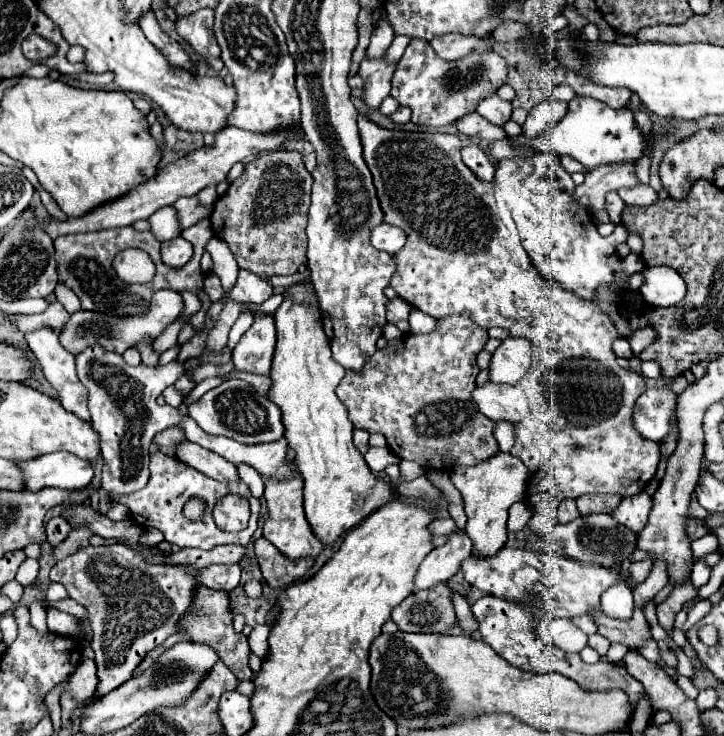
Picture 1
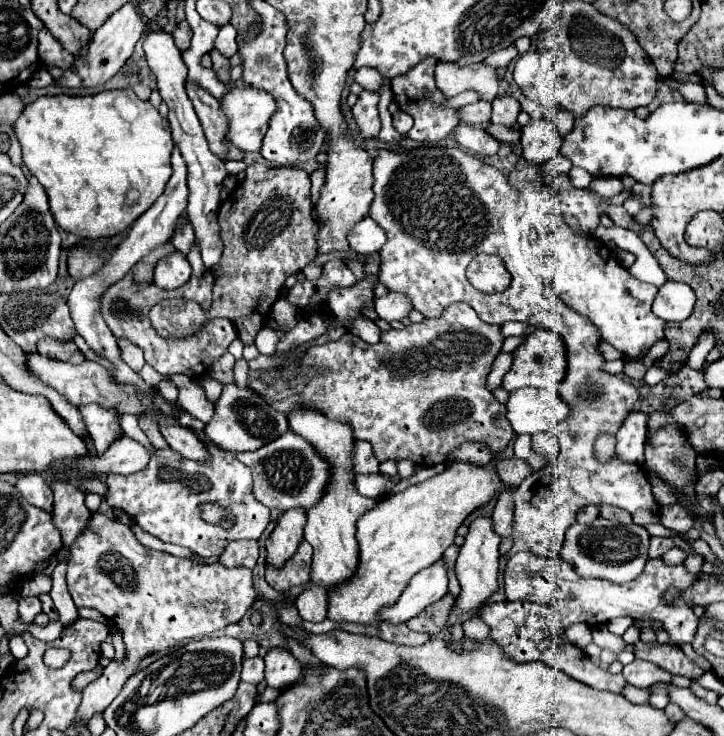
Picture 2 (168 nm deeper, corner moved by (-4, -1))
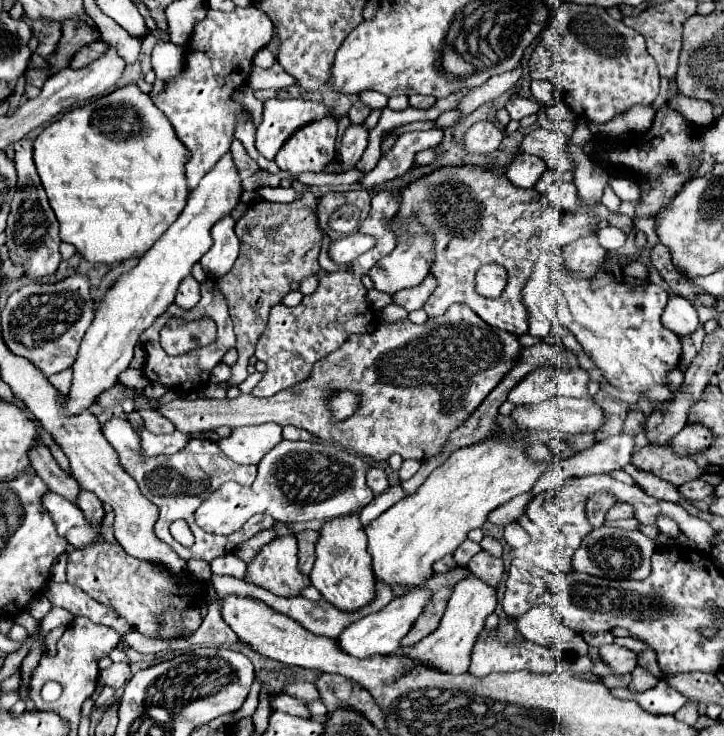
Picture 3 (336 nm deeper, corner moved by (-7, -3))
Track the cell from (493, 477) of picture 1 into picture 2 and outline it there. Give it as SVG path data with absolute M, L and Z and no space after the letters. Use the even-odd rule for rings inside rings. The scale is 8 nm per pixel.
M479 517L471 523L469 535L465 537L465 545L459 551L455 573L461 585L459 595L455 597L455 605L461 613L469 613L485 605L485 601L497 591L497 573L499 573L499 543L501 537L493 531L491 519Z

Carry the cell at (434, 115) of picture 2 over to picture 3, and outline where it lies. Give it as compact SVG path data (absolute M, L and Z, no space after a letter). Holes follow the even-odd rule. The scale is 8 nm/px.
M442 129L402 133L398 137L396 145L390 149L390 153L380 157L378 165L362 179L362 185L364 187L374 187L374 185L378 185L382 181L388 181L388 179L404 175L410 169L412 157L414 157L416 151L432 149L438 143L442 143L442 139L444 139L444 131Z

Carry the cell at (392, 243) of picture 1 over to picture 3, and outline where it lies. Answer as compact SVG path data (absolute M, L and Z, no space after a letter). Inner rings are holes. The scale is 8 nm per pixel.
M356 231L356 233L346 235L346 237L338 239L336 243L332 243L330 257L336 263L352 263L356 257L370 251L374 245L376 245L376 239L372 239L370 235L364 235L362 231Z

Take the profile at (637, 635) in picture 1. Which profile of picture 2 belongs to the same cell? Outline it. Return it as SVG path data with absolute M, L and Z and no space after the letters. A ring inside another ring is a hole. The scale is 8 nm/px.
M639 641L635 645L635 657L655 663L657 667L669 671L671 675L681 675L691 681L699 679L703 675L703 669L693 665L681 649L669 649L669 645L659 645L659 643L647 645L647 643Z

